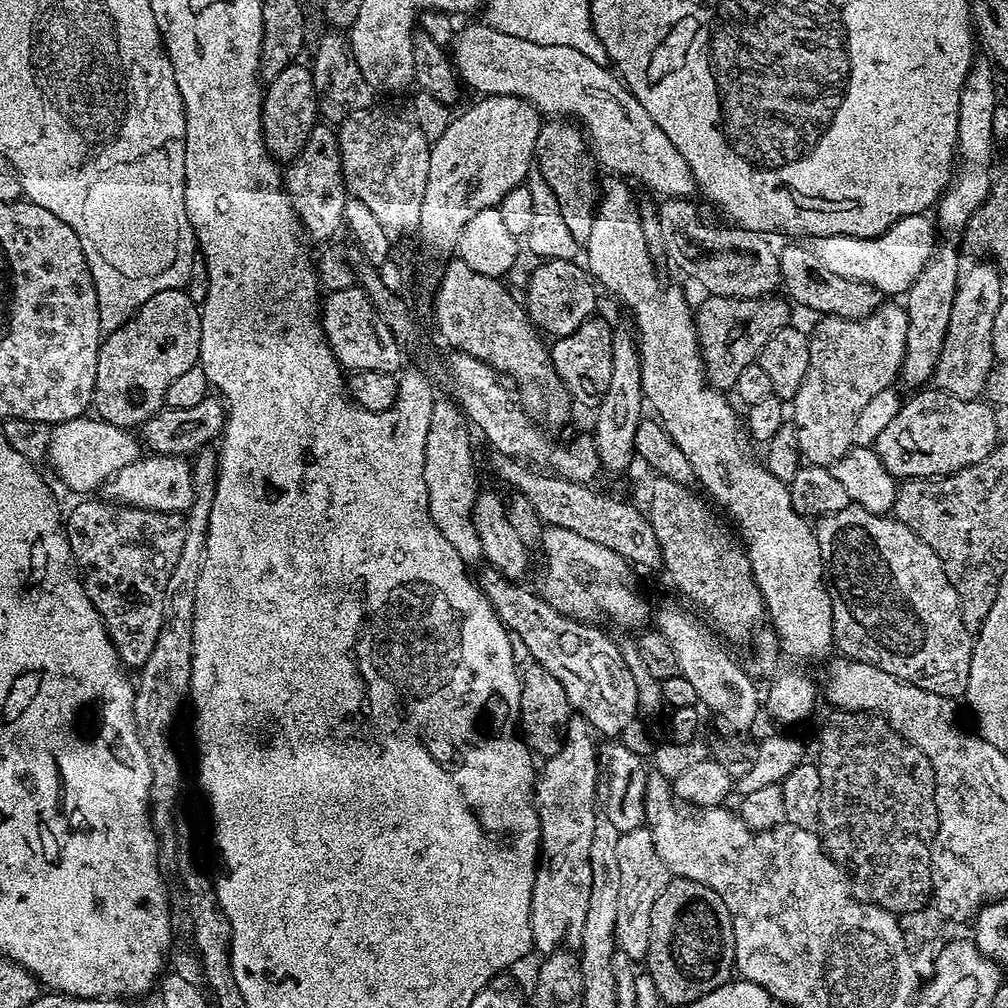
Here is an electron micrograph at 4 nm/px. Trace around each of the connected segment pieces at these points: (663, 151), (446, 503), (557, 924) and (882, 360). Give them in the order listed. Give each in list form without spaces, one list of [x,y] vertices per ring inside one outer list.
[[[483,22],[468,24],[460,33],[454,36],[450,48],[452,63],[465,85],[468,84],[476,94],[490,96],[517,96],[529,100],[541,113],[552,118],[574,118],[584,135],[601,169],[609,168],[609,173],[620,178],[637,176],[648,188],[653,188],[660,198],[673,196],[691,197],[697,191],[696,179],[692,176],[690,166],[682,154],[662,134],[658,122],[650,118],[646,106],[638,102],[638,98],[628,89],[628,85],[620,79],[611,67],[586,58],[586,54],[578,54],[570,46],[538,46],[538,42],[526,42],[522,38],[514,38],[510,34],[502,34]]]
[[[438,400],[430,410],[430,430],[426,430],[426,462],[424,477],[428,491],[428,509],[433,522],[442,530],[446,542],[458,550],[464,563],[472,566],[482,556],[482,542],[478,530],[472,525],[472,511],[476,505],[478,487],[472,471],[476,464],[472,461],[472,436],[468,433],[470,421],[464,409],[455,401]]]
[[[572,714],[564,725],[560,751],[543,761],[536,777],[536,813],[540,823],[540,859],[530,898],[532,946],[540,954],[555,952],[571,932],[579,933],[590,895],[590,846],[598,811],[596,782],[602,778],[598,743],[589,720]]]
[[[884,302],[876,311],[871,312],[868,316],[864,316],[861,320],[847,320],[841,316],[824,316],[816,324],[816,333],[813,331],[808,338],[810,346],[810,366],[806,370],[806,378],[802,378],[802,386],[798,386],[798,394],[790,402],[790,420],[796,425],[796,433],[798,434],[798,446],[800,447],[800,455],[809,465],[817,468],[827,468],[835,464],[838,458],[845,456],[854,446],[854,430],[858,426],[858,414],[862,414],[862,409],[866,407],[866,402],[870,402],[870,398],[874,398],[874,394],[878,394],[882,390],[893,387],[894,381],[900,375],[900,368],[903,366],[904,352],[907,350],[907,326],[908,315],[905,309],[896,302]]]

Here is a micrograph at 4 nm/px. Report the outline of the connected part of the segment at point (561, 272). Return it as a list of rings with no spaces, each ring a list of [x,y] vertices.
[[[544,260],[532,272],[528,280],[526,311],[541,333],[555,338],[574,334],[582,322],[593,319],[598,285],[587,267],[576,260]]]

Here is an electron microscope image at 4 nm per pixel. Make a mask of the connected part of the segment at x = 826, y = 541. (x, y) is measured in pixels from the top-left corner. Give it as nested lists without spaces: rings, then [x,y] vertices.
[[[859,506],[823,517],[815,529],[824,559],[828,597],[832,600],[832,629],[839,636],[838,648],[864,660],[873,660],[888,672],[895,672],[895,676],[924,683],[925,688],[963,697],[970,682],[974,636],[962,622],[958,594],[950,586],[938,554],[901,520]]]

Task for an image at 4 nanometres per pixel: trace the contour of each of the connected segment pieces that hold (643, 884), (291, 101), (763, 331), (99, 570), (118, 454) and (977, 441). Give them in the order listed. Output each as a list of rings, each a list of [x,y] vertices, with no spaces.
[[[647,826],[620,833],[618,863],[622,882],[619,887],[616,945],[632,962],[643,961],[650,946],[650,914],[654,910],[656,896],[666,890],[670,873],[658,854],[652,832]]]
[[[293,62],[285,66],[280,74],[266,84],[262,92],[260,121],[264,144],[268,154],[277,162],[291,162],[306,146],[313,128],[318,123],[318,105],[314,78],[307,63]]]
[[[780,294],[758,298],[705,295],[703,299],[694,315],[696,337],[700,340],[700,357],[704,359],[705,373],[715,387],[721,390],[735,389],[738,374],[742,374],[744,367],[759,361],[760,351],[779,328],[789,327],[791,320],[788,319],[792,316],[788,309],[789,301]]]
[[[96,498],[81,499],[84,501],[69,516],[67,513],[68,545],[76,559],[80,583],[94,610],[98,610],[116,653],[120,656],[120,663],[129,669],[139,670],[146,658],[150,658],[150,650],[154,650],[154,642],[158,642],[158,630],[162,630],[162,598],[166,594],[166,582],[170,582],[170,570],[174,570],[178,554],[182,554],[188,522],[178,512],[155,512],[109,502],[104,498],[92,499]]]
[[[82,415],[77,420],[55,425],[49,434],[46,455],[47,463],[52,463],[61,482],[72,492],[84,492],[80,494],[103,489],[112,476],[142,456],[141,441],[129,429],[107,424],[99,418],[88,419],[87,415]]]
[[[935,386],[915,394],[901,403],[894,422],[878,434],[874,445],[878,458],[897,481],[948,476],[966,466],[974,466],[974,462],[982,462],[982,458],[996,449],[1001,436],[992,413],[993,405],[983,399],[954,398]]]

